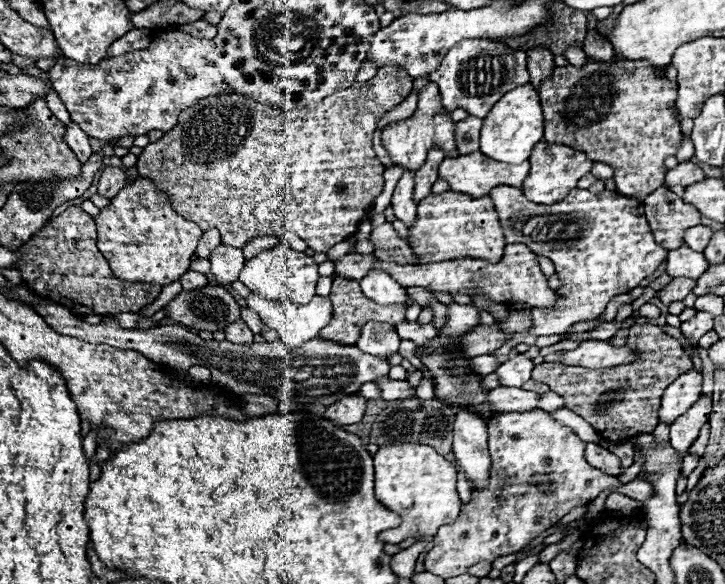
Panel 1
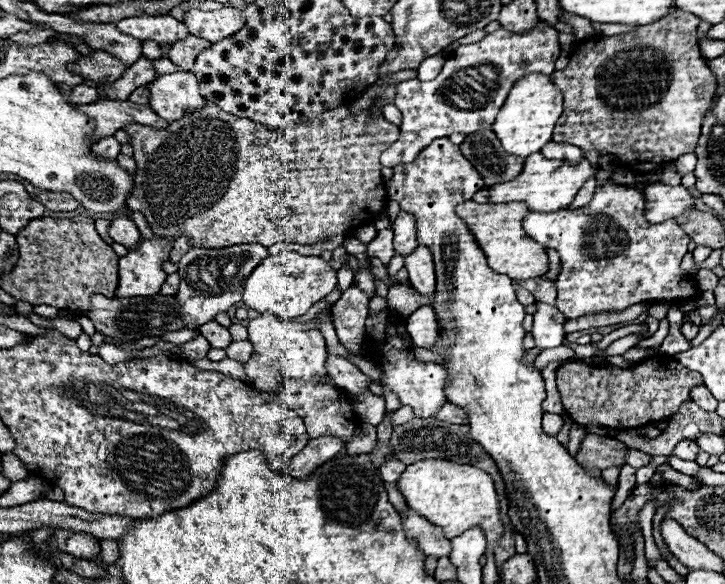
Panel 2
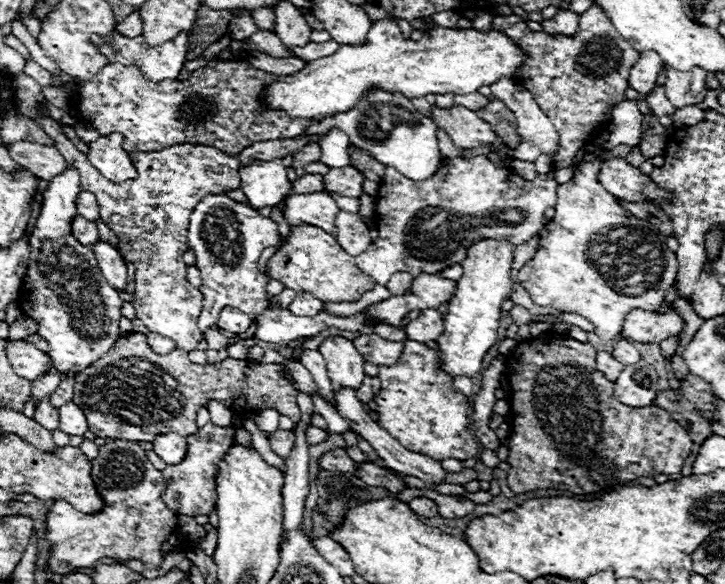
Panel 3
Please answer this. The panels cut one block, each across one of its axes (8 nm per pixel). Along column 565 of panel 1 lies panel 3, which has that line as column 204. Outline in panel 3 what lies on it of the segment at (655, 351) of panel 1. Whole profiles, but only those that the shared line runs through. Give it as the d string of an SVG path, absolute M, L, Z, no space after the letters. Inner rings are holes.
M128 334L124 338L118 338L114 348L102 356L102 360L96 360L90 368L82 370L76 374L76 384L74 384L74 404L86 412L88 428L100 438L106 440L154 440L156 434L166 434L166 432L176 432L180 436L190 436L196 432L196 410L206 404L206 400L216 398L222 404L226 404L230 410L240 410L240 412L252 412L252 410L266 410L266 408L276 408L280 414L290 416L294 422L300 420L300 408L296 404L298 390L292 382L286 380L286 368L282 364L264 364L258 366L248 360L234 360L226 358L222 364L192 364L188 360L188 354L182 352L180 348L172 350L166 356L158 356L150 350L146 344L146 338L142 334Z

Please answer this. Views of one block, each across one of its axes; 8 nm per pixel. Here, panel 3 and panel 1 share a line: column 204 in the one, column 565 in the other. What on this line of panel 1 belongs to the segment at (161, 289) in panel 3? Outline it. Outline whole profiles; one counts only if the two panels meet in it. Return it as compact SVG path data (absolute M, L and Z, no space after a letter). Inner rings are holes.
M542 140L532 150L532 156L530 156L530 172L528 172L526 180L524 180L522 192L532 202L538 202L538 204L554 204L554 202L562 200L570 190L576 188L578 180L584 174L590 172L592 164L594 162L588 160L584 152L572 150L572 148L562 146L562 144L548 144L548 142Z

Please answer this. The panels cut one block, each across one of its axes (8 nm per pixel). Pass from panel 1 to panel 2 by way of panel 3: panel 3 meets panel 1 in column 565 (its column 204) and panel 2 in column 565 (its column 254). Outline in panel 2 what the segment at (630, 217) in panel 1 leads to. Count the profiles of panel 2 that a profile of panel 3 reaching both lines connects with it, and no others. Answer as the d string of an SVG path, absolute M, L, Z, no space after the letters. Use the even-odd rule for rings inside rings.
M606 184L596 188L594 198L580 210L560 210L560 212L532 212L524 218L524 230L546 248L556 248L562 258L562 278L556 280L558 298L556 306L566 318L578 318L588 312L600 310L624 310L632 304L644 302L672 302L680 304L698 296L696 280L688 272L680 270L680 262L686 256L686 240L690 240L674 220L664 224L648 224L644 220L644 198L638 190Z

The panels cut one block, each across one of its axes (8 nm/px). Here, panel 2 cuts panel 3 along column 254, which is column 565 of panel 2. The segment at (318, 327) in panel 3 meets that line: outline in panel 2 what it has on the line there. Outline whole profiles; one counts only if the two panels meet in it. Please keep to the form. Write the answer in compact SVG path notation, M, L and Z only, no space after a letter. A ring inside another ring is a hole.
M536 302L534 328L532 328L536 348L546 350L546 348L560 346L564 342L564 338L566 338L564 322L566 322L566 316L556 306Z

